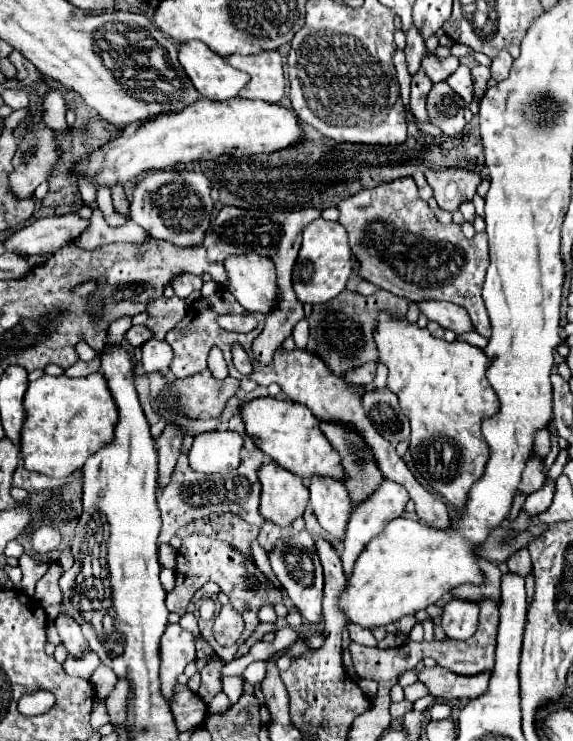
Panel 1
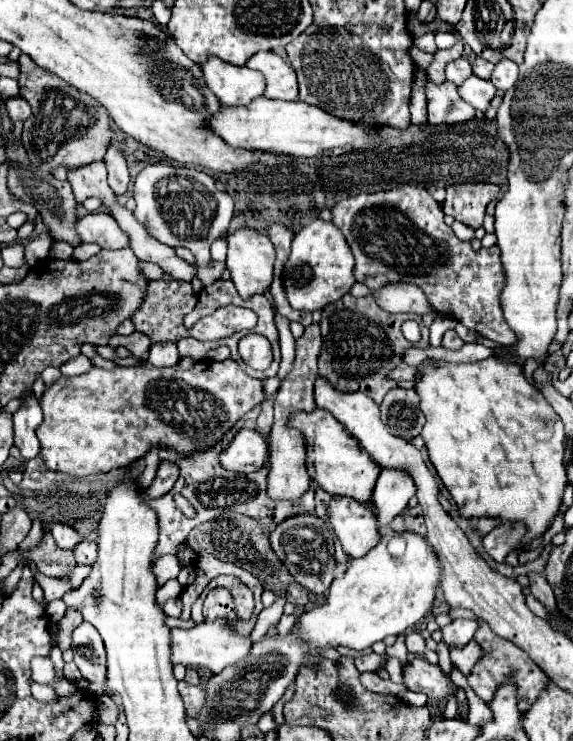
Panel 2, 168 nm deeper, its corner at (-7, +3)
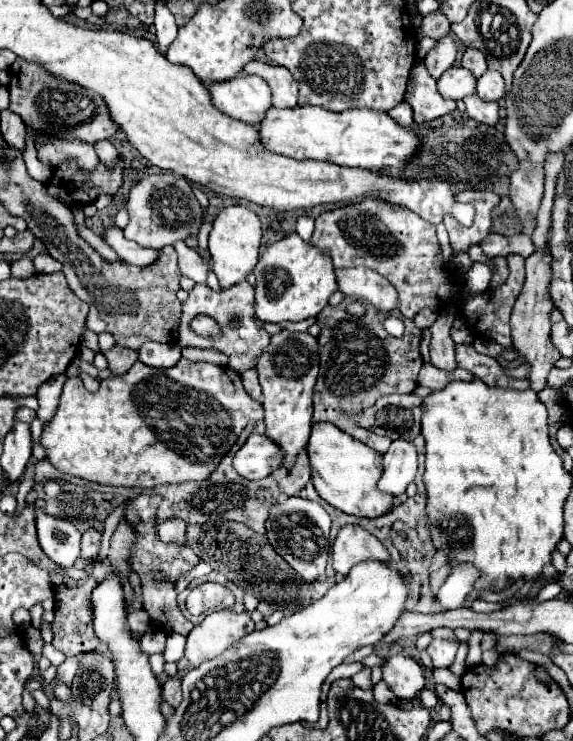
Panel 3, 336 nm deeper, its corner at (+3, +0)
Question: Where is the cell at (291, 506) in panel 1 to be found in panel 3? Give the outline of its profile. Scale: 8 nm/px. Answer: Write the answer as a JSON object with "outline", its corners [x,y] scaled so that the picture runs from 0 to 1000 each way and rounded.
{"outline":[[[492,444],[492,449],[478,452],[471,466],[461,471],[450,484],[450,506],[457,520],[457,549],[464,568],[464,590],[489,601],[496,617],[492,628],[499,636],[517,625],[520,611],[534,603],[545,576],[545,528],[555,506],[555,460],[538,447],[506,449]]]}

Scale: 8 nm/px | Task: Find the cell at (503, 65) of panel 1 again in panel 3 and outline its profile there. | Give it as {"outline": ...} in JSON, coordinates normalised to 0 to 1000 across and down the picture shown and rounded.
{"outline":[[[848,96],[838,107],[834,107],[834,117],[831,126],[838,128],[838,134],[845,136],[873,136],[883,126],[883,112],[876,107],[876,101],[869,96]]]}

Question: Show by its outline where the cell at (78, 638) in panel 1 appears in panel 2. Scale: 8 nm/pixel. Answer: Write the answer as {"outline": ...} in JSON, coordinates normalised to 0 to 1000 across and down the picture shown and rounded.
{"outline":[[[143,839],[129,850],[129,893],[143,912],[157,920],[157,934],[175,942],[185,926],[185,877],[164,845]]]}

